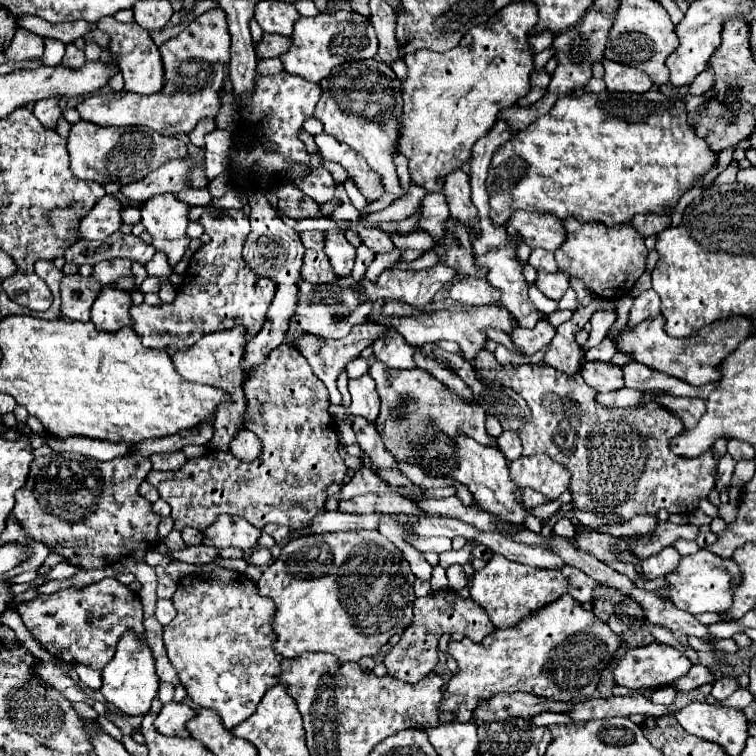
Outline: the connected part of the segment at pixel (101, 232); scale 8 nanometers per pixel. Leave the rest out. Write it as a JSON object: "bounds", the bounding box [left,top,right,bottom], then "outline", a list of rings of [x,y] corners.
{"bounds":[77,195,123,241],"outline":[[[111,195],[99,199],[99,203],[79,221],[77,239],[85,239],[85,241],[105,239],[115,231],[119,231],[119,227],[123,225],[119,215],[121,209],[123,209],[121,203]]]}

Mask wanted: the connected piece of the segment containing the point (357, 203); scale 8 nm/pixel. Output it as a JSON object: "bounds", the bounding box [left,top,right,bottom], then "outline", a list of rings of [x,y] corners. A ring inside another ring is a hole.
{"bounds":[344,178,369,217],"outline":[[[347,178],[347,181],[344,183],[344,188],[353,206],[363,217],[366,217],[367,214],[364,211],[369,203],[365,197],[363,197],[362,193],[359,191],[355,183],[353,183],[351,178]]]}

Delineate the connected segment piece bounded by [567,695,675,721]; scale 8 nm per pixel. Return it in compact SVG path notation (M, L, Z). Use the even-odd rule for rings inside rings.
M625 695L625 697L609 697L609 699L589 699L575 705L575 711L569 711L575 721L591 721L591 719L605 719L615 715L671 715L675 709L667 709L663 705L653 705L643 695Z

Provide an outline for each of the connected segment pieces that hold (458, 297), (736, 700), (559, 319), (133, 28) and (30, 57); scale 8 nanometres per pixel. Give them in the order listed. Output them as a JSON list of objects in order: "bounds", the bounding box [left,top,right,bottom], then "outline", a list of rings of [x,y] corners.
[{"bounds":[449,277,499,305],"outline":[[[465,277],[461,281],[455,281],[449,291],[453,301],[459,301],[463,305],[495,305],[499,301],[499,291],[487,283],[485,277]]]},{"bounds":[705,688,753,710],"outline":[[[747,688],[736,690],[731,696],[723,701],[715,701],[715,699],[713,699],[713,697],[709,697],[709,695],[705,697],[705,701],[707,701],[707,703],[715,706],[734,707],[741,710],[746,708],[753,700],[753,696]]]},{"bounds":[545,310,573,328],"outline":[[[557,310],[554,313],[549,313],[549,315],[545,315],[545,319],[549,321],[549,323],[557,328],[559,325],[568,321],[573,316],[573,311],[570,310]]]},{"bounds":[97,17,163,95],"outline":[[[115,17],[99,19],[97,27],[111,35],[109,49],[117,53],[119,67],[121,67],[121,73],[123,73],[123,79],[125,79],[125,91],[139,93],[139,95],[159,93],[163,89],[163,61],[161,61],[159,49],[151,41],[149,33],[143,27],[139,27],[137,23],[125,25],[125,23],[119,23]]]},{"bounds":[5,29,43,61],"outline":[[[17,29],[13,43],[5,55],[11,61],[37,61],[43,57],[43,37],[27,29]]]}]

